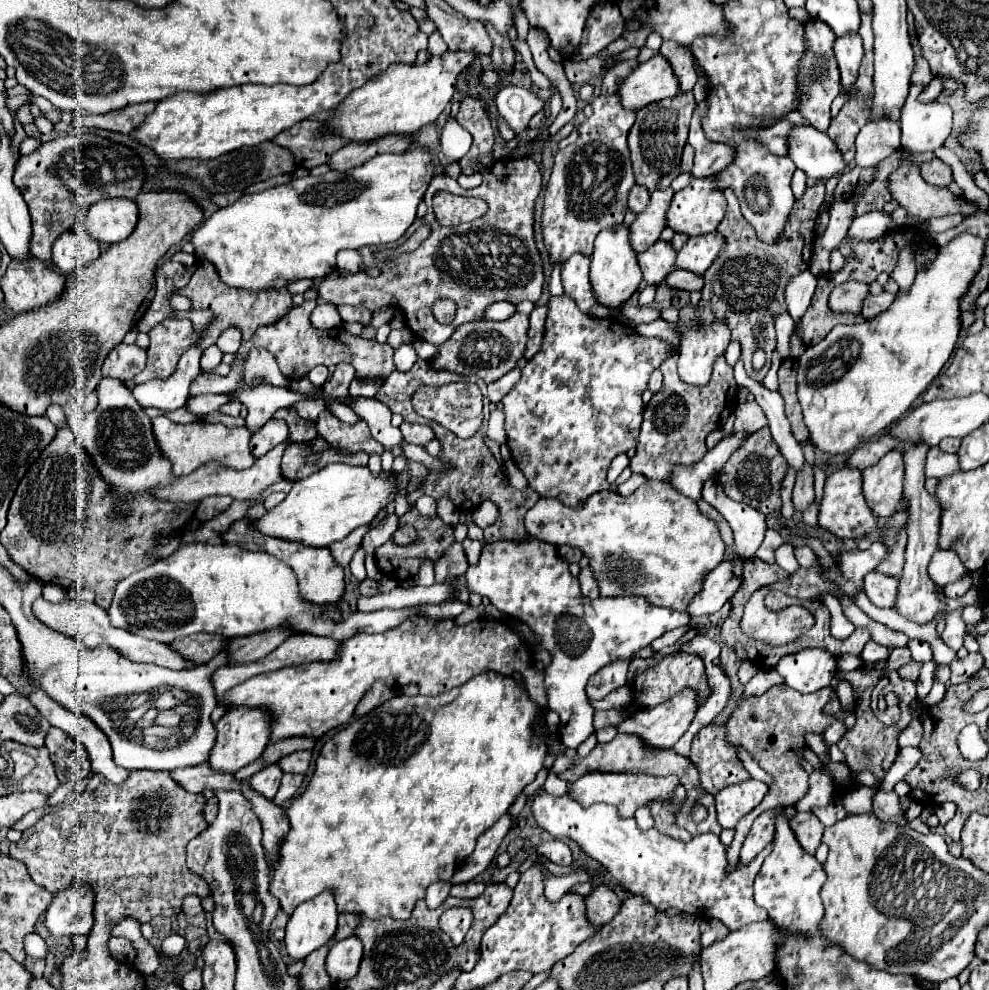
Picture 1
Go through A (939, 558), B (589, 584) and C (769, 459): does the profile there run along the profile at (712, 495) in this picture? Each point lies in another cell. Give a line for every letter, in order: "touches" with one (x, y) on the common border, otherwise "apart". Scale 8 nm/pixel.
A: apart
B: apart
C: touches (738, 501)

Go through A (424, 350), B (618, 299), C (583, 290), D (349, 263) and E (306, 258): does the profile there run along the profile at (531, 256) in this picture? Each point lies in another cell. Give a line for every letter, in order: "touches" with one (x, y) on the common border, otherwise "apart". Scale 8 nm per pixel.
A: touches (425, 340)
B: apart
C: apart
D: touches (349, 271)
E: touches (428, 184)

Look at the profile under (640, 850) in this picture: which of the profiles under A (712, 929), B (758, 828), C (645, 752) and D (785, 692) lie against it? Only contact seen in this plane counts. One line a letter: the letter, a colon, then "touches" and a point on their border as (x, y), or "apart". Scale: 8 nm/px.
A: touches (719, 920)
B: touches (754, 856)
C: touches (706, 832)
D: touches (727, 855)

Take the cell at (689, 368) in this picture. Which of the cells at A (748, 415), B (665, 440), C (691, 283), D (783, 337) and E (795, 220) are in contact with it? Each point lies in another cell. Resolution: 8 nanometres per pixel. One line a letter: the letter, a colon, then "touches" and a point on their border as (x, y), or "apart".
A: apart
B: touches (687, 381)
C: apart
D: apart
E: touches (711, 323)

